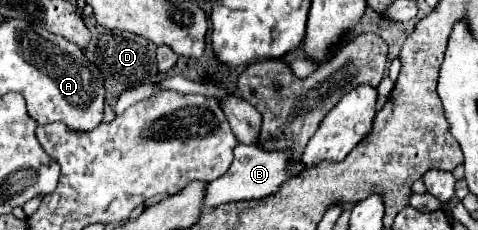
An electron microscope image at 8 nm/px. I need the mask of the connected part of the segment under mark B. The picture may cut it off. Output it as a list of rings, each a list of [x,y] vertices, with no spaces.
[[[238,145],[234,149],[234,163],[230,165],[228,173],[218,177],[216,181],[210,181],[206,187],[204,207],[218,207],[230,201],[246,201],[246,199],[264,199],[270,197],[284,185],[284,181],[290,181],[296,177],[296,173],[302,173],[306,169],[304,161],[292,157],[292,151],[264,151],[256,145]]]

